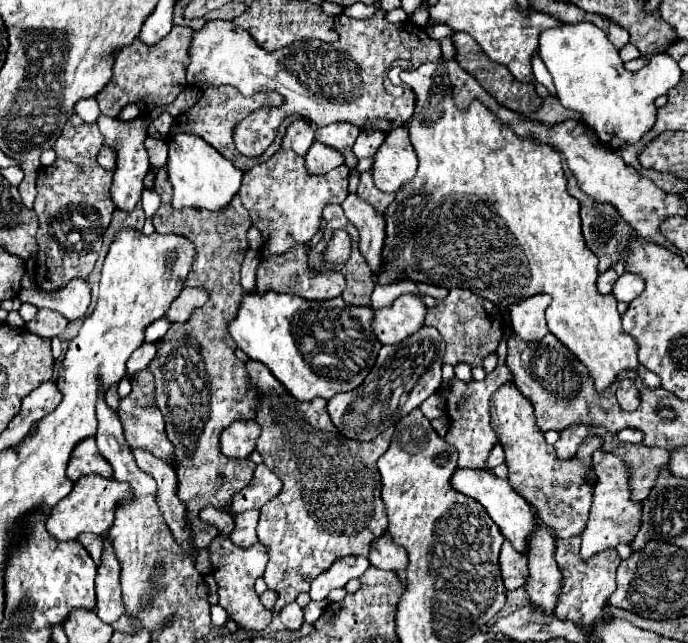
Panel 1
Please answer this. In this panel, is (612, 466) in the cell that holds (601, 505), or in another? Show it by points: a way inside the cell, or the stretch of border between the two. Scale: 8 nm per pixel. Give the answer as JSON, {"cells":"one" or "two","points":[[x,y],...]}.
{"cells":"one","points":[[605,487]]}

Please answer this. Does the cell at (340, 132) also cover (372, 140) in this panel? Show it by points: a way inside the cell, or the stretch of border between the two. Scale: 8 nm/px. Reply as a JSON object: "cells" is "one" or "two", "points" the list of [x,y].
{"cells":"two","points":[[359,160],[353,153],[352,147],[354,146],[361,130]]}

